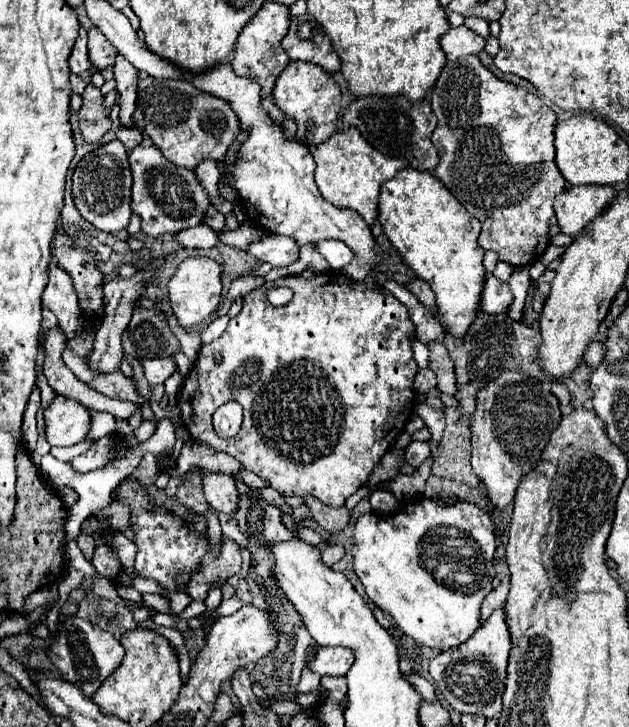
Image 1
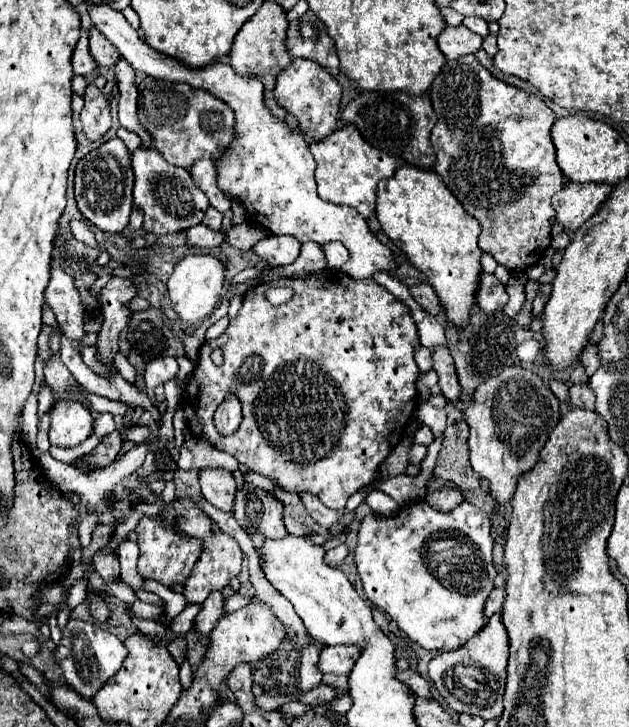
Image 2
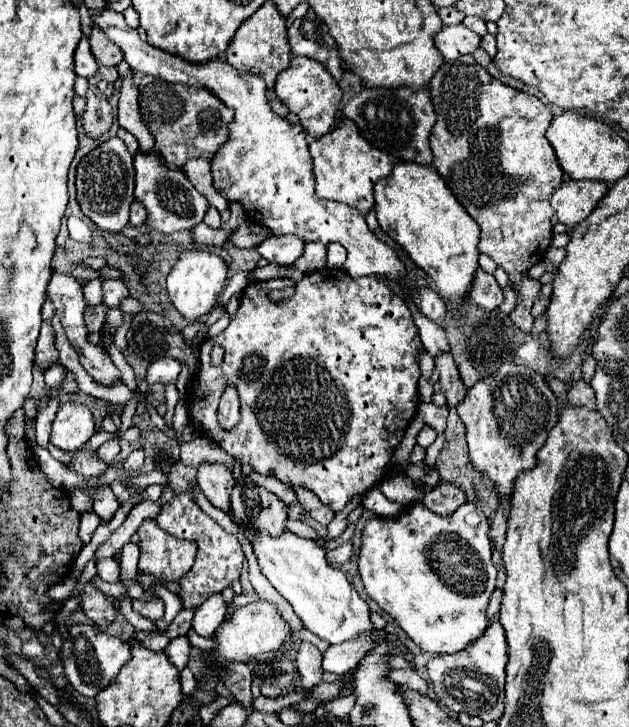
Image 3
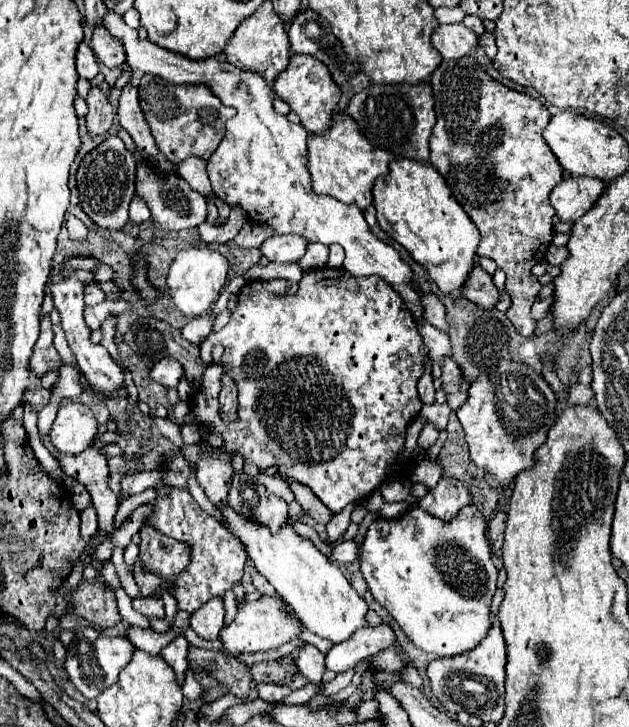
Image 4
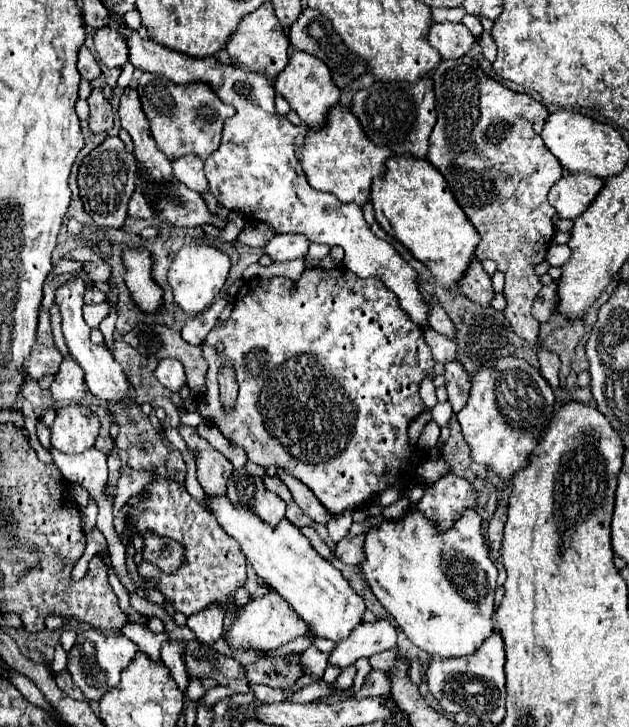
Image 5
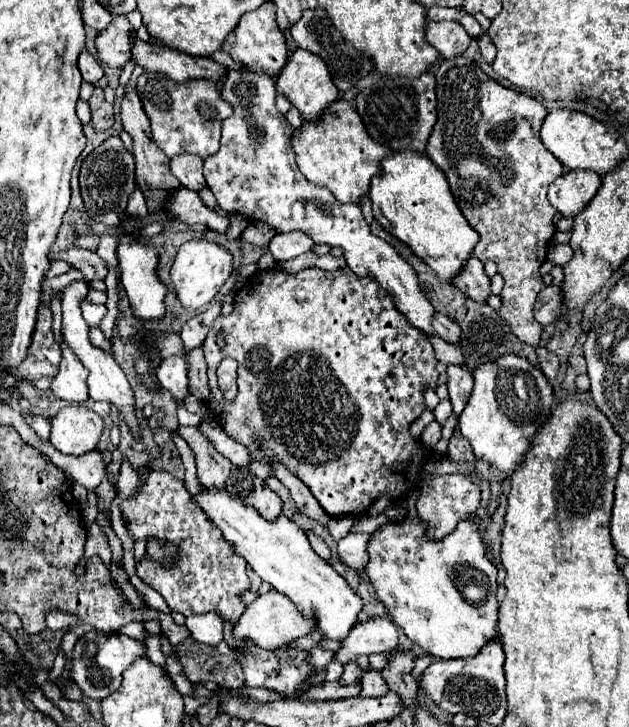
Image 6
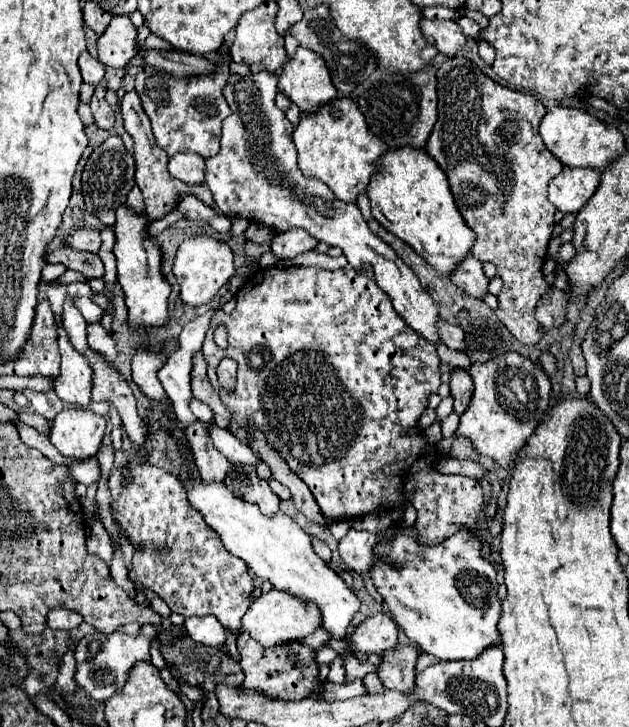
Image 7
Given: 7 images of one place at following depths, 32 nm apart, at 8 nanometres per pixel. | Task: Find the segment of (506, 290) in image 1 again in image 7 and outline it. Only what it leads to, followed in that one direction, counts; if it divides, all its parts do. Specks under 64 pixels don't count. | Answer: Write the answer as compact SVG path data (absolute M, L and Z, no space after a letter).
M466 256L464 262L452 272L450 280L462 288L466 294L470 294L472 298L482 300L488 294L488 278L482 270L482 262L476 260L474 256Z

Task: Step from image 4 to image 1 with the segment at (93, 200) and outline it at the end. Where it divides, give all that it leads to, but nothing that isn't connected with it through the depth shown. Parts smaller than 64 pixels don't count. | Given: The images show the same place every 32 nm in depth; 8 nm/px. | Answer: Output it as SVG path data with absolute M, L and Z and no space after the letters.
M112 140L86 154L72 174L72 198L78 212L84 220L88 220L102 232L118 232L128 228L132 216L130 188L132 174L128 166L128 152L120 140Z

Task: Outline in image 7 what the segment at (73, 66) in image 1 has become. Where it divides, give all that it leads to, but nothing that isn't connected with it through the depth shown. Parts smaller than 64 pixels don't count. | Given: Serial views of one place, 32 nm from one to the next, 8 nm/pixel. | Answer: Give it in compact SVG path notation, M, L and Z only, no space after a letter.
M86 52L80 54L80 60L78 60L78 66L80 66L80 72L82 72L82 78L86 84L98 84L102 78L104 78L104 66Z

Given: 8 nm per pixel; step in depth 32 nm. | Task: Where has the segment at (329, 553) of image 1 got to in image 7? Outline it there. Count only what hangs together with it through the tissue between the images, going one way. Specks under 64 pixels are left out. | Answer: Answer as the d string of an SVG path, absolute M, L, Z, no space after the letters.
M350 530L338 544L338 552L342 562L358 572L364 574L370 570L372 562L374 562L374 552L372 546L378 542L380 536L370 534L370 532L358 532L358 530Z

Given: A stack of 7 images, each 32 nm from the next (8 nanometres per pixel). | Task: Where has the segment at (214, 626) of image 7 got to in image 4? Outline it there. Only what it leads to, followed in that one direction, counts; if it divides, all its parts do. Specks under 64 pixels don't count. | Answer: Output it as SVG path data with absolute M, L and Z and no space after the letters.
M218 596L210 598L190 618L190 628L204 640L216 640L222 626L224 626L224 602Z

